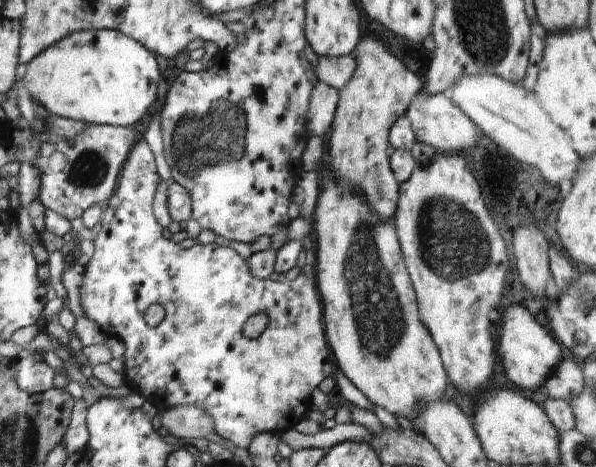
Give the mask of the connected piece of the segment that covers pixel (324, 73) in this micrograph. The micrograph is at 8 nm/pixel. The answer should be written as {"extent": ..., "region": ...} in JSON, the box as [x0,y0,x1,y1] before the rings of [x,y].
{"extent":[313,53,356,90],"region":[[[354,53],[345,56],[319,56],[318,65],[313,66],[313,71],[320,82],[341,90],[350,81],[356,67]]]}

